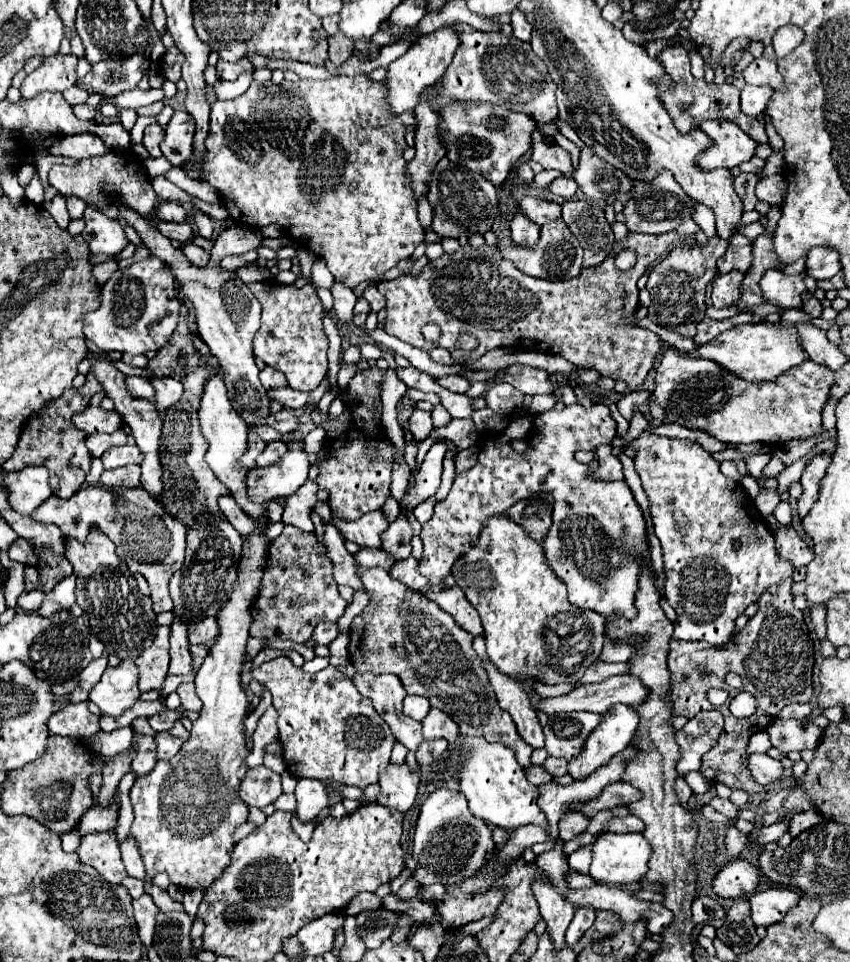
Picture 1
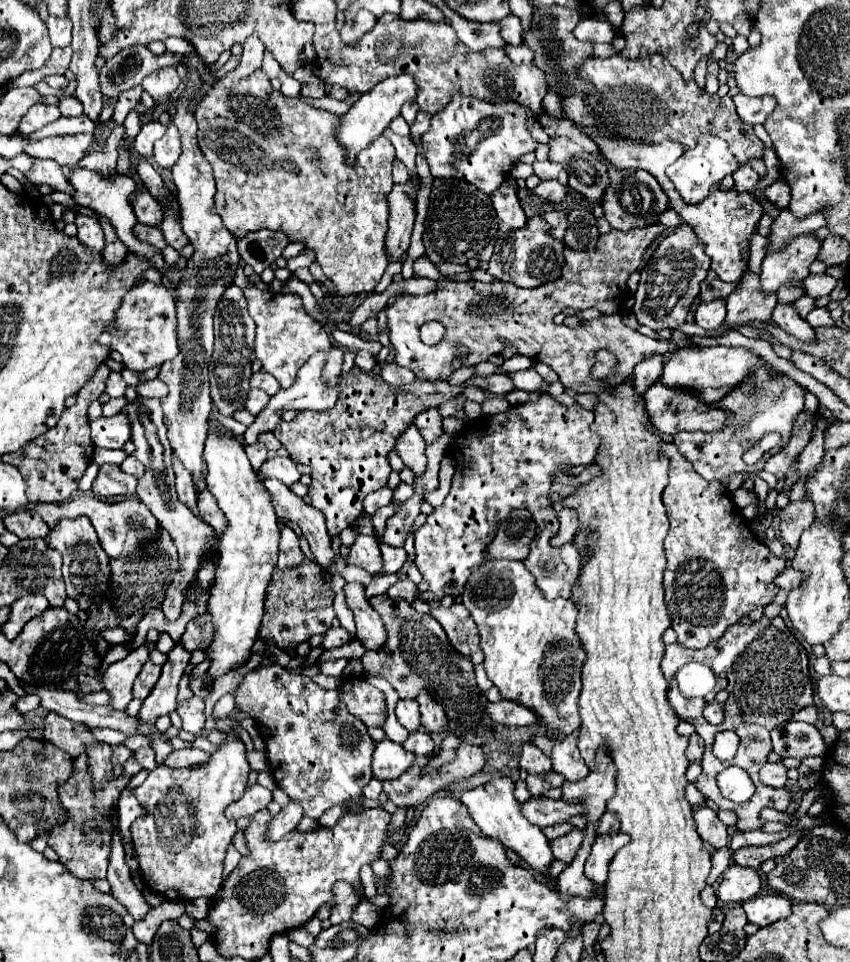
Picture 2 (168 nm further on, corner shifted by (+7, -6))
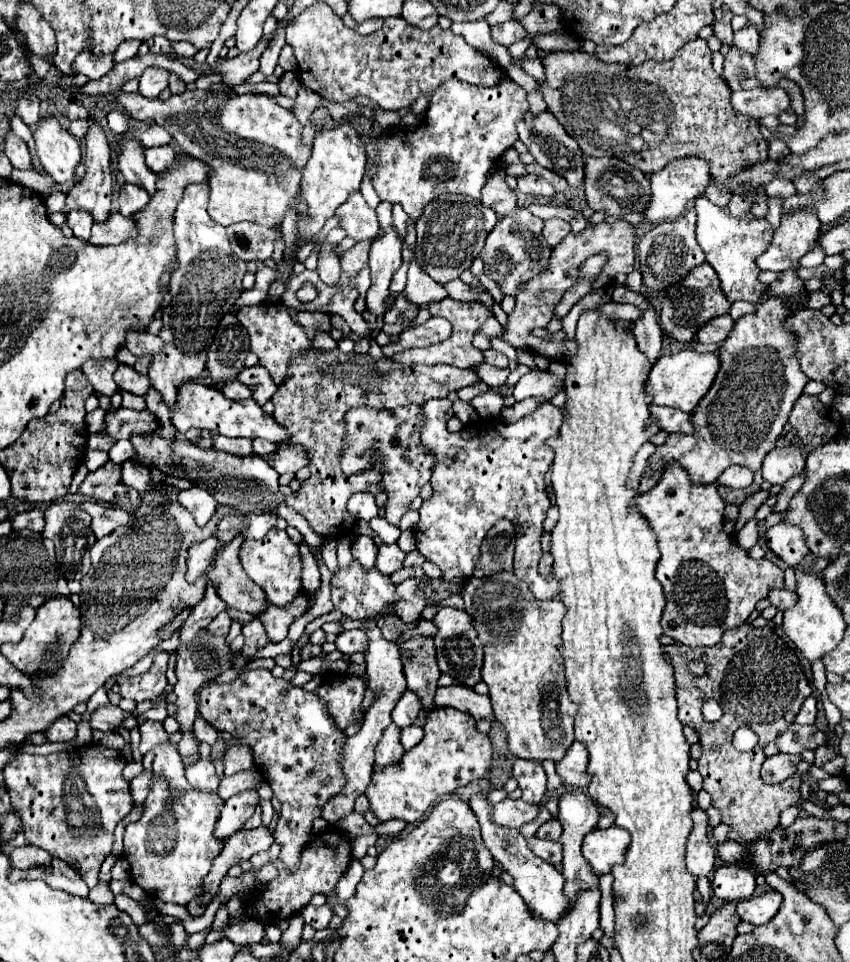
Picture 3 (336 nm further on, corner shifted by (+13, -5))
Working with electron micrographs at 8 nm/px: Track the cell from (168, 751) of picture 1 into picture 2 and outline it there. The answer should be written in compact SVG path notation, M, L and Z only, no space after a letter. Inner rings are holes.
M180 749L180 751L174 751L170 757L166 757L166 765L178 767L178 769L194 769L208 761L210 761L210 753L200 749Z

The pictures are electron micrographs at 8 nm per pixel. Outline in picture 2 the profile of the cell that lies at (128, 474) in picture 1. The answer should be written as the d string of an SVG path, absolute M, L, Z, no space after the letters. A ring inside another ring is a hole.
M102 465L92 483L92 493L98 497L130 497L136 493L134 477L126 477L120 465Z

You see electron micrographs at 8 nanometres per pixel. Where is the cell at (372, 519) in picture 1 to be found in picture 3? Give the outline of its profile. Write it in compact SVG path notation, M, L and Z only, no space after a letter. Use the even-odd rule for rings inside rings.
M352 560L352 564L340 572L334 572L330 578L332 588L332 604L342 614L346 614L352 620L362 620L366 616L380 616L386 608L386 604L394 604L398 600L396 586L390 582L390 576L384 576L378 568L370 568L364 572L360 568L358 560Z

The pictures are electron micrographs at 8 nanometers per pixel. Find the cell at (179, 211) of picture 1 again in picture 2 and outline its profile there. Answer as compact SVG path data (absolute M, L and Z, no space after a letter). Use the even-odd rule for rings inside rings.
M148 191L136 195L136 199L132 201L132 207L134 207L134 215L136 215L138 223L158 225L162 221L160 205L158 205L158 201Z

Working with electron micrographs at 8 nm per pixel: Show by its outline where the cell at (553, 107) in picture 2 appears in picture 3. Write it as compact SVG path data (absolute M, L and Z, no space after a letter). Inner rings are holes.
M528 58L528 60L524 60L522 70L526 74L530 74L536 82L542 82L544 80L544 66L542 66L542 60L540 58Z

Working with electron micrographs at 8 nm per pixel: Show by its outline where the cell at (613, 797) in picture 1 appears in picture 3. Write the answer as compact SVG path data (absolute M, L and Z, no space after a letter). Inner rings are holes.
M504 798L502 802L494 804L492 820L502 826L522 828L524 824L532 822L538 816L538 810L540 810L540 804L528 804L522 798L518 798L518 800Z

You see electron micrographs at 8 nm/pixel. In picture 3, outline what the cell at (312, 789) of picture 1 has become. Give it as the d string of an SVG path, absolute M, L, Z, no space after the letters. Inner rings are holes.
M260 826L254 830L240 830L234 836L230 836L220 856L214 858L212 870L204 880L204 894L188 902L186 906L188 912L192 916L200 916L204 912L204 906L208 906L208 902L218 894L218 886L226 876L230 864L236 864L240 858L252 858L254 854L268 850L272 844L274 844L274 836L268 826Z

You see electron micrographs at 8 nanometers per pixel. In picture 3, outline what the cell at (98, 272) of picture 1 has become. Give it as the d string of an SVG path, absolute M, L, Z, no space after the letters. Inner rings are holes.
M88 116L88 134L84 138L86 142L86 158L84 158L84 164L86 164L86 174L84 178L80 180L80 184L76 184L68 196L66 196L66 206L64 206L64 214L68 214L70 208L80 208L80 210L86 210L94 216L94 222L106 222L108 216L110 216L110 202L112 202L112 174L110 174L110 146L108 146L108 138L106 138L106 132L102 130L102 126L92 118Z

